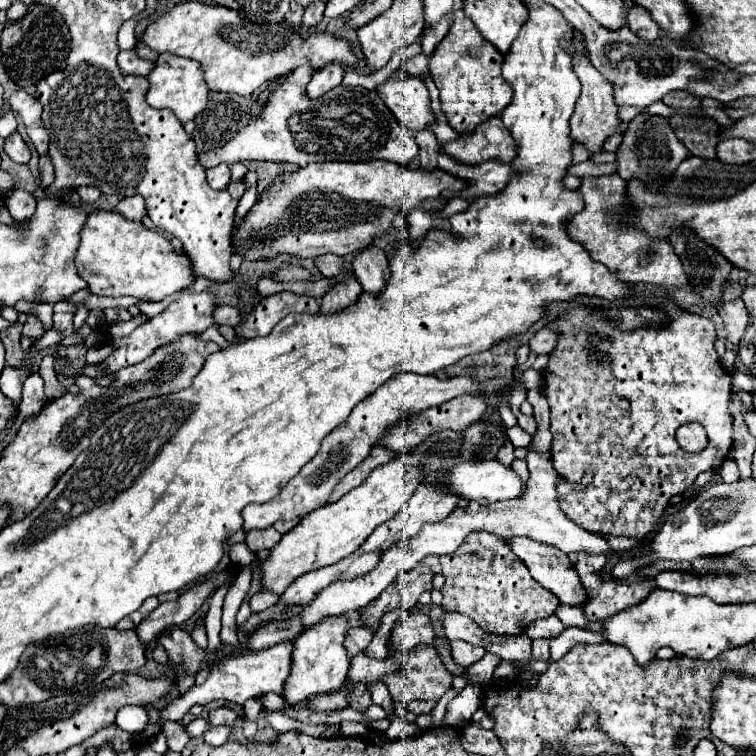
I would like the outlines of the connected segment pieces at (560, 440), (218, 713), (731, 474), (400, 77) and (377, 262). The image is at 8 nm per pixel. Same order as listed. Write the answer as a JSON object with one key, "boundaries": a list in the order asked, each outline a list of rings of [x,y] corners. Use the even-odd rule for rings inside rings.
{"boundaries":[[[[672,301],[664,303],[664,309],[670,317],[668,327],[636,329],[632,333],[610,327],[612,323],[608,317],[584,305],[550,323],[562,333],[544,371],[544,395],[550,405],[552,463],[556,473],[570,483],[580,483],[586,467],[596,471],[586,491],[576,499],[564,499],[560,509],[568,519],[592,533],[628,537],[650,535],[668,501],[684,493],[700,473],[718,467],[732,447],[732,415],[728,411],[732,377],[718,365],[714,325],[706,317],[682,311]],[[692,421],[698,421],[710,439],[708,447],[700,453],[686,453],[674,437],[680,425]]],[[[220,707],[220,709],[214,709],[210,711],[210,725],[226,725],[226,727],[232,727],[234,721],[236,721],[236,713],[228,707]]],[[[724,461],[722,463],[722,479],[726,483],[734,483],[740,479],[740,473],[738,473],[738,467],[734,461]]],[[[404,67],[388,77],[376,89],[376,93],[380,95],[384,105],[396,115],[400,125],[408,127],[414,133],[430,127],[436,119],[430,107],[426,85],[420,79],[408,75]]],[[[372,243],[372,247],[366,247],[358,255],[352,257],[350,267],[360,281],[364,291],[372,291],[374,295],[384,289],[384,285],[390,279],[390,267],[388,267],[388,257],[384,249]]]]}

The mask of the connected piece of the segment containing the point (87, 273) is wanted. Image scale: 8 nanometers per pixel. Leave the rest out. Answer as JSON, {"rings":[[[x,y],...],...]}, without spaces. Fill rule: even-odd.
{"rings":[[[98,209],[88,215],[90,219],[84,223],[82,229],[82,243],[80,251],[76,253],[76,267],[84,281],[88,283],[90,293],[94,295],[106,295],[106,297],[136,297],[138,301],[160,301],[166,295],[178,293],[186,287],[192,287],[196,281],[196,273],[192,273],[192,263],[186,253],[176,253],[172,243],[164,237],[164,233],[156,229],[148,229],[140,221],[126,219],[120,213]]]}

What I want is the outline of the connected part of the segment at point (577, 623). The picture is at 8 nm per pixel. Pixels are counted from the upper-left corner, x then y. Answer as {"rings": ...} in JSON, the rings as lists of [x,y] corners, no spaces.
{"rings":[[[560,605],[558,611],[556,611],[556,615],[564,623],[564,627],[580,627],[580,629],[590,629],[594,633],[602,633],[604,631],[604,625],[602,623],[590,623],[590,621],[586,621],[580,607]]]}

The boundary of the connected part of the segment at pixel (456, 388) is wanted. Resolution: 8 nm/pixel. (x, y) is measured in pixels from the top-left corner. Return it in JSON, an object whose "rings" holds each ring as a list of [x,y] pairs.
{"rings":[[[526,369],[520,377],[490,377],[486,381],[474,381],[466,375],[460,377],[450,377],[450,379],[438,379],[434,375],[394,375],[392,379],[388,379],[388,383],[384,383],[384,387],[380,387],[380,391],[368,395],[368,399],[362,399],[352,415],[348,415],[348,419],[344,423],[340,423],[340,427],[336,427],[336,431],[330,431],[324,437],[324,443],[320,445],[320,451],[316,453],[316,457],[302,467],[302,471],[290,479],[290,483],[280,491],[278,497],[274,497],[268,503],[252,503],[248,507],[244,507],[242,517],[244,517],[244,531],[250,529],[266,529],[270,525],[274,525],[278,519],[290,521],[296,517],[304,517],[310,511],[318,509],[320,505],[326,503],[328,495],[332,493],[332,489],[336,487],[336,483],[348,473],[352,471],[358,463],[362,463],[370,449],[376,445],[376,441],[386,433],[388,427],[392,427],[392,423],[396,425],[400,419],[408,417],[408,415],[416,415],[420,411],[426,411],[434,405],[446,403],[458,395],[464,393],[474,393],[474,395],[482,395],[488,407],[500,407],[500,405],[508,405],[514,387],[522,383],[522,387],[526,391],[536,389],[540,385],[540,375],[534,369]]]}

